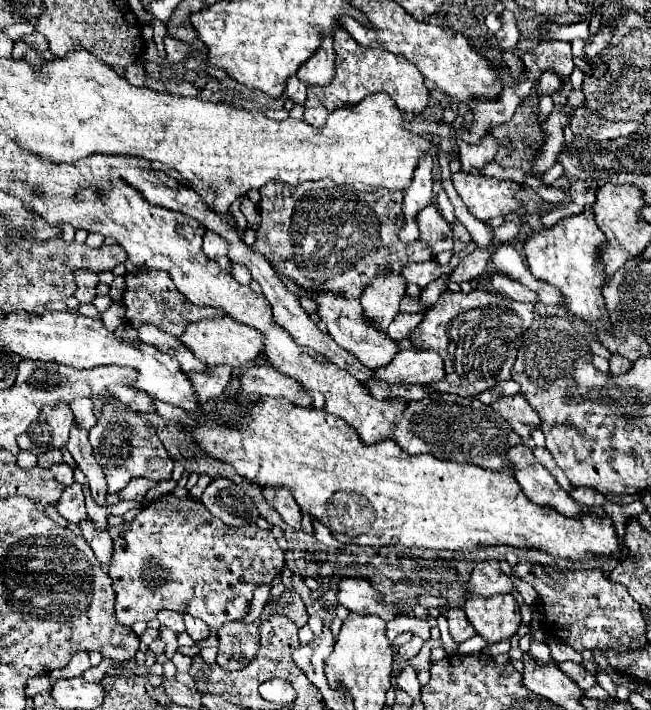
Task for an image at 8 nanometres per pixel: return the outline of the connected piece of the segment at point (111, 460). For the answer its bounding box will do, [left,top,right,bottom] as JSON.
[88,403,172,493]

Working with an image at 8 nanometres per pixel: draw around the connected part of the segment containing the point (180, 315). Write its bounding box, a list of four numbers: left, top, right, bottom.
[122,269,224,337]

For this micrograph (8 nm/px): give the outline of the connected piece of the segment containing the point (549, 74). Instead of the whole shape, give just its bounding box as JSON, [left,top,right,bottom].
[536,69,562,97]

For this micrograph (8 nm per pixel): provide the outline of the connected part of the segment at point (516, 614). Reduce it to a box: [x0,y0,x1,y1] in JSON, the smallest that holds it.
[464,595,520,643]

